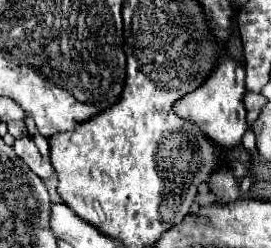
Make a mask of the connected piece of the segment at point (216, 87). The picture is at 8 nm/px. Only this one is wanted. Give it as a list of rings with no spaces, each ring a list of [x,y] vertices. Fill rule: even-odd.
[[[224,52],[222,62],[214,70],[214,74],[198,90],[194,90],[192,94],[186,94],[180,102],[176,102],[174,110],[184,120],[196,122],[202,128],[202,132],[212,142],[216,142],[220,148],[230,150],[230,148],[234,148],[234,146],[238,146],[242,142],[242,136],[248,130],[246,108],[244,108],[244,92],[246,92],[244,78],[246,78],[244,66],[238,64],[238,68],[236,68],[236,62],[230,58],[228,52]],[[236,72],[238,72],[238,78],[236,78]]]

